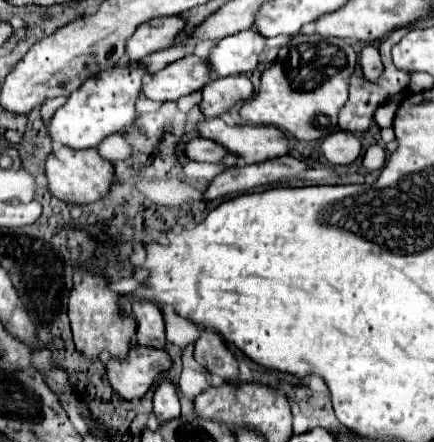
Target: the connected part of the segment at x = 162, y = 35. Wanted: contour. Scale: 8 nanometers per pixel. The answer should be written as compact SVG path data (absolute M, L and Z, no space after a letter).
M181 16L169 18L153 18L135 30L135 34L127 40L127 56L131 60L141 60L157 50L165 50L183 30L185 20Z

